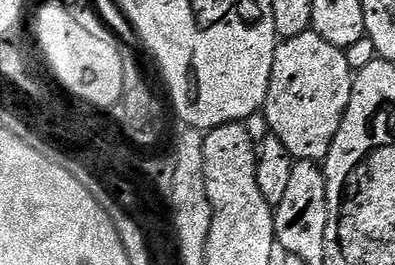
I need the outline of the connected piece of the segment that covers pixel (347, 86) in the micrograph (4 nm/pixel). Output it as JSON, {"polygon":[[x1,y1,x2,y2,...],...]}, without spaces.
{"polygon":[[311,29,298,33,298,37,280,39,274,53,274,69,270,73,270,85,264,98,262,114,268,122,268,130,289,150,293,160,323,161,330,153,330,145,342,125,342,117,350,105,350,93,354,67,348,64,345,48,330,45]]}

